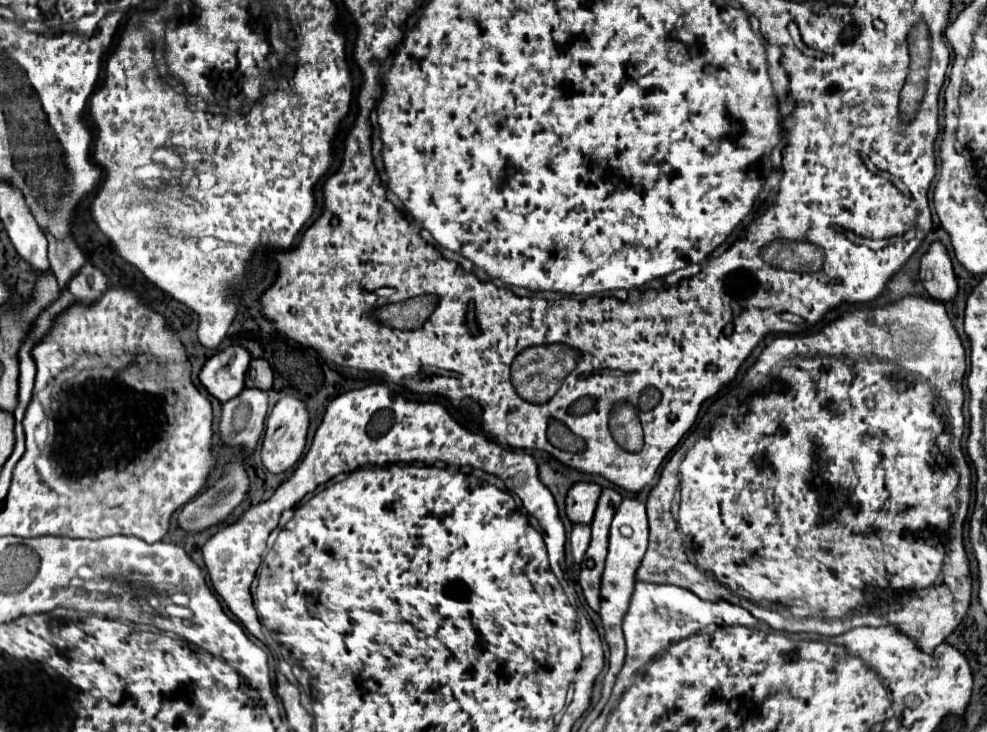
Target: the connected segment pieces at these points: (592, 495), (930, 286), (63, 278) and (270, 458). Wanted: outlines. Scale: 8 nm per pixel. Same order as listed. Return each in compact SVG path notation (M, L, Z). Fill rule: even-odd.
M576 483L566 495L566 515L572 523L592 523L596 501L600 497L600 487L596 483Z
M938 241L932 243L930 251L922 257L920 281L932 299L940 303L948 303L956 299L958 285L956 285L948 251L942 243Z
M68 235L62 241L50 239L48 259L50 259L50 267L52 267L52 273L54 273L60 289L66 289L70 279L74 275L78 275L78 271L86 263L86 259L84 259L84 255L72 235Z
M282 397L272 413L266 417L266 433L262 443L262 463L266 471L270 473L284 473L290 467L294 467L304 451L306 445L306 433L308 433L308 411L306 405L296 397Z

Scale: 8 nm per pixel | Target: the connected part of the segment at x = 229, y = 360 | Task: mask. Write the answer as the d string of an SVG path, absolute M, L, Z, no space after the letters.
M226 347L212 355L200 371L200 383L220 403L226 403L242 393L250 353L244 347Z

